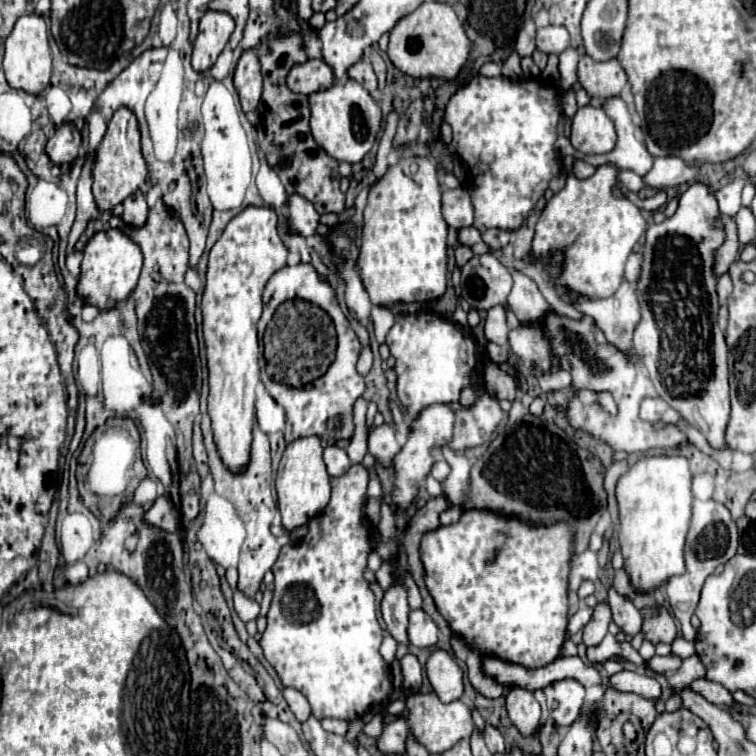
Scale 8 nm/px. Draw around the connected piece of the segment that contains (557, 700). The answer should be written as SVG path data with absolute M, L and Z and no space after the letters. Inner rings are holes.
M565 678L565 680L553 682L551 686L545 686L543 692L547 698L547 708L549 708L555 724L571 726L583 706L585 688L577 680Z

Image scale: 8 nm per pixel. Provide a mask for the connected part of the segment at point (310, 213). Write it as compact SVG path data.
M291 194L287 200L287 208L289 208L289 230L293 230L299 236L313 236L319 224L319 214L313 208L313 204L299 194Z

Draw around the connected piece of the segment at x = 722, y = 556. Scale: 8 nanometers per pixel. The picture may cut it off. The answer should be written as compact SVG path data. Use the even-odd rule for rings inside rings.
M695 500L693 520L691 520L689 534L687 534L687 544L685 544L687 572L683 576L673 576L665 586L667 596L669 596L669 604L673 608L673 614L681 622L683 638L689 640L689 642L693 642L695 634L697 634L697 630L691 626L689 620L691 620L695 608L697 608L701 586L703 586L705 578L709 574L713 574L719 564L725 564L737 552L737 540L739 540L739 534L737 534L735 520L731 518L729 510L723 504L719 504L715 500Z

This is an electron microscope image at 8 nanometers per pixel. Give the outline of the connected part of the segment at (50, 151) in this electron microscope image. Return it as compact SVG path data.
M63 124L49 138L45 152L51 164L63 166L63 164L73 164L73 160L79 154L79 146L81 146L81 134L75 130L73 124Z

